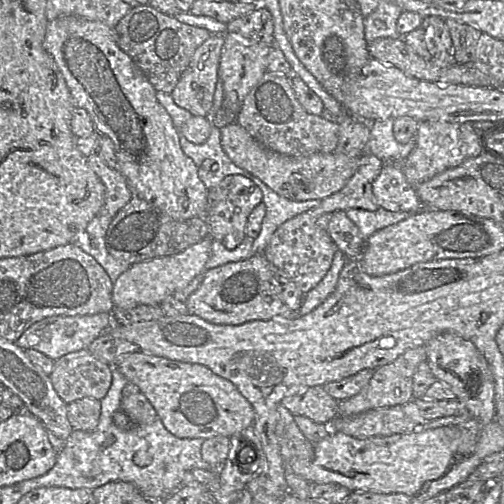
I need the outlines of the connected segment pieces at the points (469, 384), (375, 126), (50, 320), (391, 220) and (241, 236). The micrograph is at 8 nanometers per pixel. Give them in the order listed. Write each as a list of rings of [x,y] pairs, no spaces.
[[[441,333],[426,345],[426,363],[437,381],[449,384],[467,407],[471,418],[488,424],[495,417],[495,383],[488,362],[476,346],[457,335]]]
[[[395,119],[377,120],[370,123],[370,138],[366,144],[367,153],[380,159],[384,164],[402,163],[416,147],[416,140],[401,144],[393,134]]]
[[[113,312],[82,316],[52,316],[32,324],[15,341],[23,349],[37,350],[54,361],[60,357],[82,349],[88,349],[91,342],[107,332],[113,325]]]
[[[353,208],[345,212],[358,227],[365,240],[368,240],[377,231],[403,221],[413,214],[411,212],[392,212],[382,208],[374,211]]]
[[[229,175],[208,192],[205,220],[209,236],[221,241],[228,249],[234,249],[246,238],[247,220],[253,209],[262,203],[261,189],[249,178]]]

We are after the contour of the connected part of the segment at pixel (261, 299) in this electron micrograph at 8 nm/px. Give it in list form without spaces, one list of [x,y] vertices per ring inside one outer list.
[[[263,252],[246,260],[207,270],[197,290],[185,302],[188,311],[210,323],[225,325],[240,325],[271,318],[301,317],[298,310],[291,310],[284,303],[274,272],[275,268]]]

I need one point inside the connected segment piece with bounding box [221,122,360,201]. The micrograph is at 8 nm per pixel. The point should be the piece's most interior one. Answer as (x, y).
(317, 176)

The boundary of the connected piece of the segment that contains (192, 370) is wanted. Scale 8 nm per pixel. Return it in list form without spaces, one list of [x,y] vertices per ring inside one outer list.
[[[137,351],[120,356],[113,368],[123,374],[128,383],[141,390],[164,426],[176,437],[231,437],[253,425],[255,411],[251,403],[231,381],[202,364],[181,362]]]

